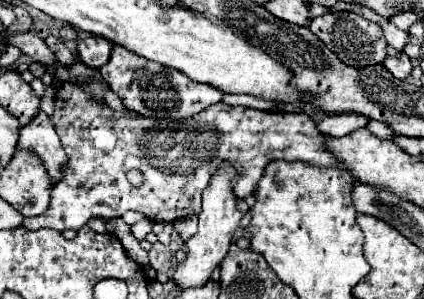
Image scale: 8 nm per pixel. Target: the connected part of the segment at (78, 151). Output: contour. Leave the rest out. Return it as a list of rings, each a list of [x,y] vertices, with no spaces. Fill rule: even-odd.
[[[65,83],[57,89],[57,99],[55,99],[55,113],[51,117],[51,123],[61,139],[61,145],[69,157],[69,169],[65,169],[65,179],[59,181],[57,185],[53,185],[53,191],[51,191],[51,203],[49,203],[49,209],[41,215],[41,217],[29,217],[23,221],[23,227],[33,231],[33,229],[41,229],[41,227],[49,227],[49,229],[57,229],[57,231],[63,231],[63,229],[81,229],[91,217],[99,217],[103,221],[107,219],[113,219],[113,217],[121,217],[125,211],[139,211],[143,213],[147,219],[151,221],[165,221],[165,223],[173,223],[175,219],[181,219],[181,217],[191,217],[191,215],[199,215],[201,213],[201,193],[203,189],[209,185],[211,177],[217,173],[219,165],[221,163],[229,163],[237,173],[239,177],[231,183],[233,187],[233,193],[235,195],[251,195],[253,187],[257,185],[257,181],[261,179],[263,175],[263,169],[269,161],[273,159],[287,159],[287,161],[305,161],[305,163],[315,163],[315,165],[333,165],[337,167],[337,163],[329,157],[329,153],[325,153],[325,137],[317,131],[315,127],[315,121],[305,115],[305,113],[271,113],[271,111],[257,111],[257,109],[247,109],[247,107],[229,107],[225,103],[215,103],[211,105],[209,109],[189,117],[189,119],[181,119],[181,121],[173,121],[173,119],[157,119],[157,117],[141,117],[141,115],[125,115],[125,113],[117,113],[117,111],[111,111],[107,105],[99,105],[91,95],[87,95],[81,87],[77,87],[75,83]],[[125,169],[139,169],[143,173],[143,183],[133,187],[127,177],[125,177]]]

